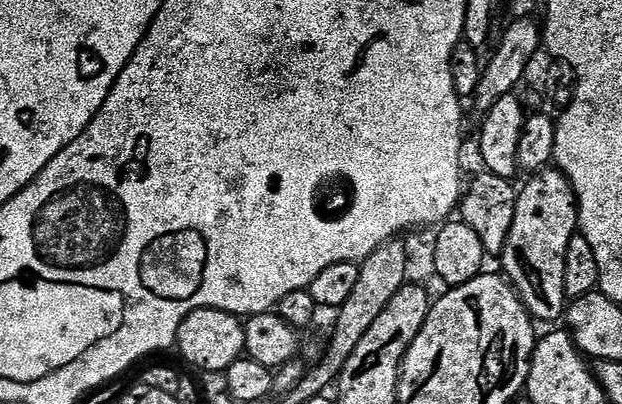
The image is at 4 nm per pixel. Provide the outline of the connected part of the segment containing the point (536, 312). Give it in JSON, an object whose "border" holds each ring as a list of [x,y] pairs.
{"border":[[[548,167],[528,176],[523,189],[518,190],[515,198],[515,215],[513,227],[509,233],[507,246],[503,248],[502,272],[515,289],[515,293],[523,300],[523,306],[536,322],[555,321],[564,316],[565,306],[569,298],[565,291],[565,255],[569,251],[569,243],[577,236],[579,228],[579,200],[575,197],[569,179],[558,167]]]}

